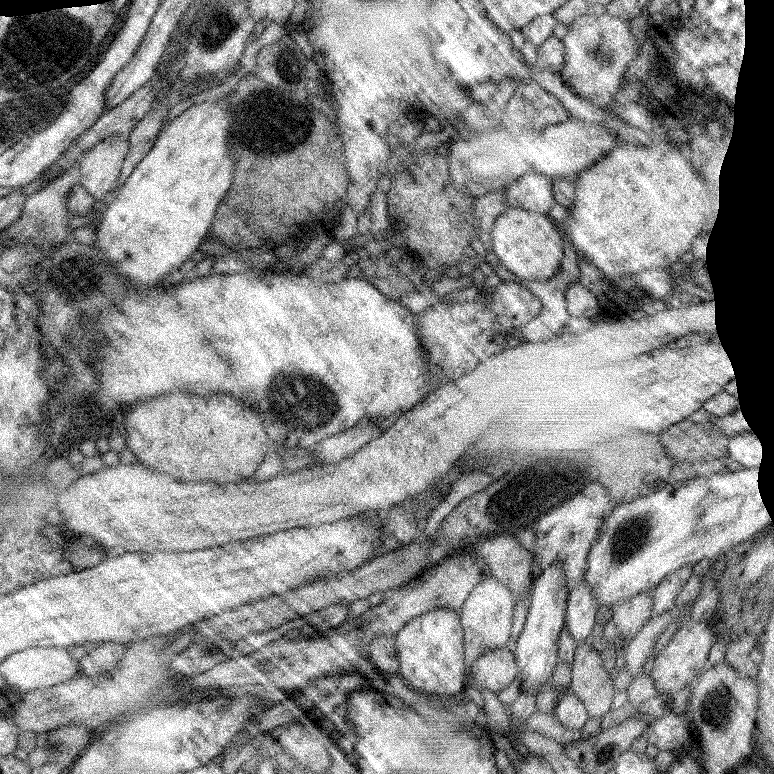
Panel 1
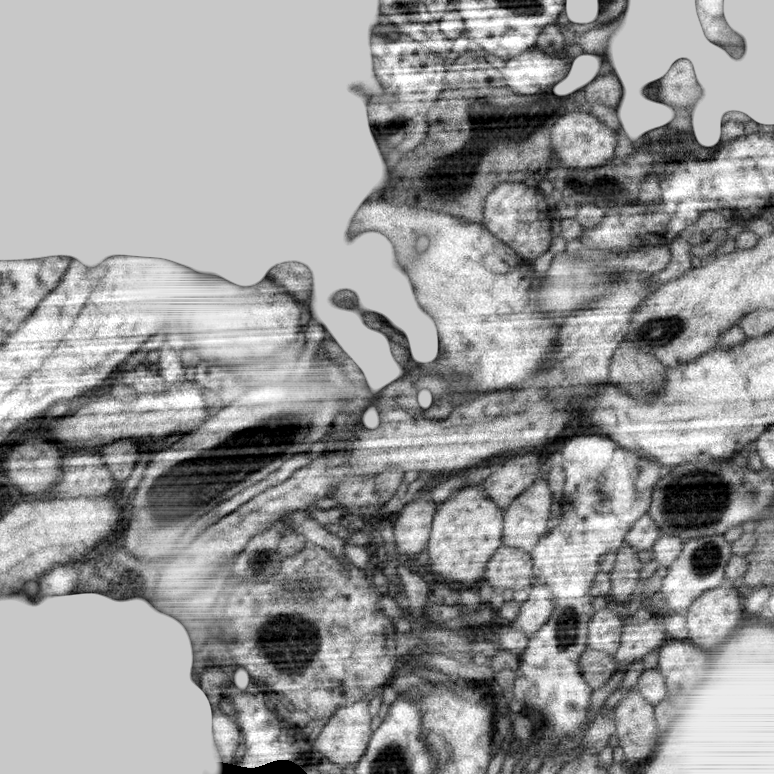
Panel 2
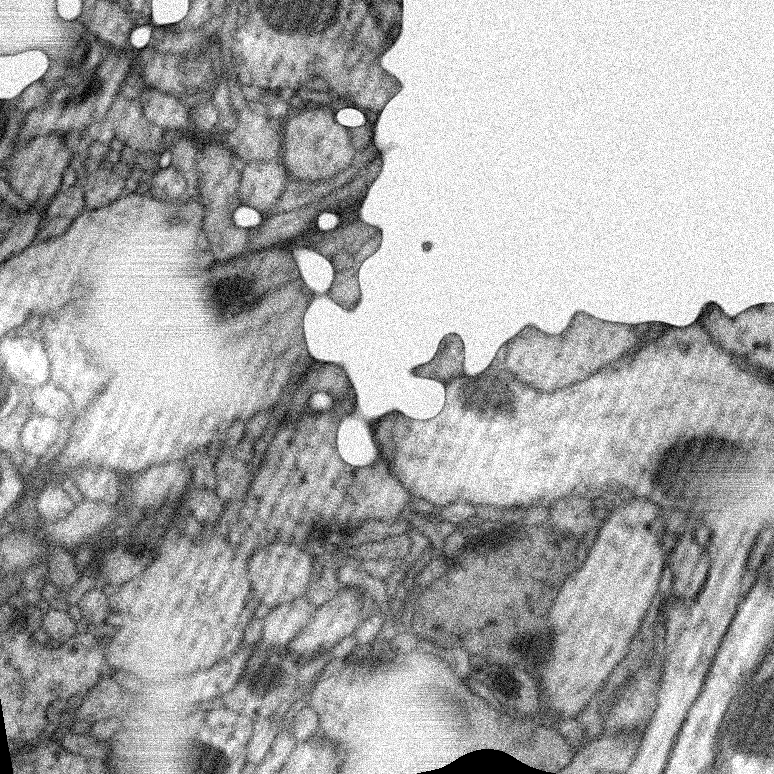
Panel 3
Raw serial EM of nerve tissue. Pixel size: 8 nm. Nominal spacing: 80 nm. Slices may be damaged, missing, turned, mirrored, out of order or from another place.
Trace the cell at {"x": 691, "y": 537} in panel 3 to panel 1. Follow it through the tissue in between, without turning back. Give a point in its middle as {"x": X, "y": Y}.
{"x": 101, "y": 164}

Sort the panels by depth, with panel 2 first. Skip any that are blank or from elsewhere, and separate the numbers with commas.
2, 1, 3

